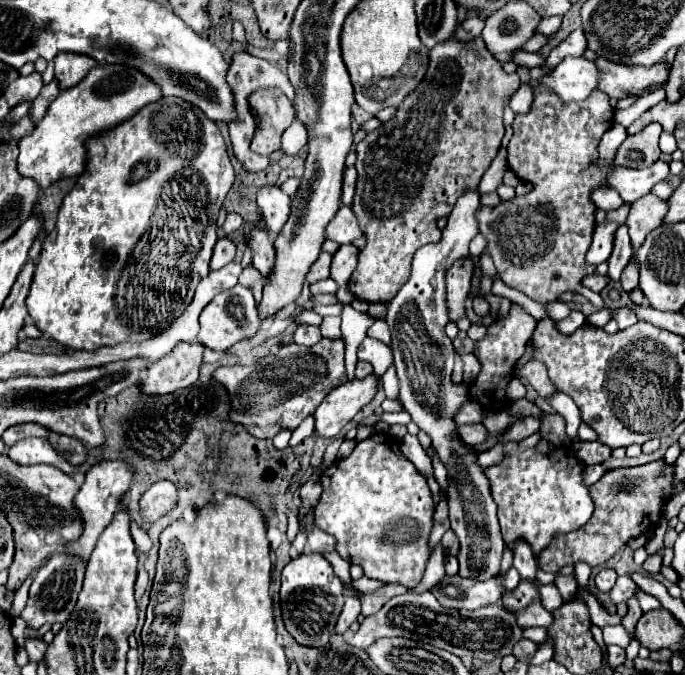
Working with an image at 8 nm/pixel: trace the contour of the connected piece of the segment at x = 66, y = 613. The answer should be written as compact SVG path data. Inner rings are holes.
M60 551L54 553L36 573L34 581L32 581L32 589L30 589L30 597L26 607L22 609L20 617L28 623L30 629L40 629L42 625L54 625L54 623L62 623L68 621L68 617L72 615L72 611L76 609L76 601L82 589L82 581L84 581L84 565L80 563L78 557L70 557L68 553Z

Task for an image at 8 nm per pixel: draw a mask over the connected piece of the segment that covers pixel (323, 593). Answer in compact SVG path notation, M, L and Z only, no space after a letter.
M302 553L282 569L280 603L286 629L294 639L300 645L324 647L334 633L334 625L344 607L342 583L334 575L332 565L326 561L326 557L322 557L320 553Z

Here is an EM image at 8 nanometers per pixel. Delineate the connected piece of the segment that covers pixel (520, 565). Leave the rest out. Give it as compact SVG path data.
M520 539L514 545L514 567L518 569L522 579L536 579L536 563L534 563L534 553L532 547Z

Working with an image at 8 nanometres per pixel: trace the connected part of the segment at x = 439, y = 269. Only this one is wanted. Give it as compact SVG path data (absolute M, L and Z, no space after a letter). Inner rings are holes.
M466 191L448 215L442 241L428 243L416 251L410 279L392 297L392 301L386 303L386 321L392 333L390 345L394 351L394 367L400 379L400 401L412 415L412 421L430 435L434 451L448 469L450 525L460 539L458 575L484 581L500 573L504 541L488 477L484 477L484 467L478 465L478 451L472 445L464 445L464 441L458 441L456 437L458 423L452 421L452 417L456 415L456 409L464 405L464 401L470 401L470 397L466 385L452 381L454 345L444 331L446 323L450 321L446 305L446 273L458 259L468 257L468 245L478 233L478 223L474 219L478 207L478 191Z

